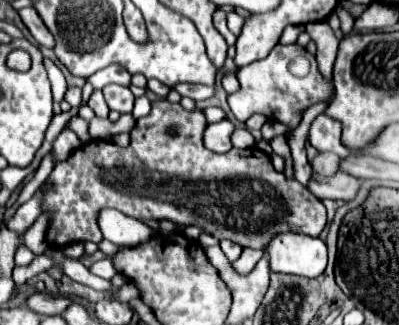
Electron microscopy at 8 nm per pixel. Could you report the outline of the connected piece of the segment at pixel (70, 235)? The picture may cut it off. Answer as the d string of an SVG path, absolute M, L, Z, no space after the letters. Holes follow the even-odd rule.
M158 99L158 101L152 101L152 109L146 117L140 117L134 125L134 129L130 131L130 145L128 147L118 147L114 141L90 141L90 143L84 143L80 145L66 161L60 161L54 165L52 173L48 175L46 183L42 185L42 213L50 213L52 219L48 223L48 231L46 231L46 241L50 247L66 247L66 245L72 245L72 243L80 243L80 241L92 241L92 243L100 243L102 241L102 233L100 233L100 227L96 225L98 221L98 213L100 209L104 207L112 207L112 209L118 209L122 211L124 215L130 215L134 219L156 219L156 221L176 221L180 225L198 225L202 229L206 229L210 235L214 235L216 239L230 239L234 243L238 243L240 247L256 247L256 249L266 249L266 243L268 239L272 239L272 235L278 235L278 233L284 233L284 231L296 231L296 233L306 233L306 235L312 235L312 237L318 237L320 231L326 227L326 207L322 205L322 201L318 197L314 197L298 179L288 179L284 173L278 173L274 167L272 167L272 161L270 161L270 155L266 155L264 151L260 151L258 147L248 147L248 149L230 149L228 153L214 153L210 149L206 149L204 145L204 129L208 127L206 123L206 117L204 113L198 109L198 111L192 111L188 113L186 109L182 109L182 105L178 103L168 103L164 99ZM170 125L176 125L178 127L178 133L176 135L170 135L166 129Z

